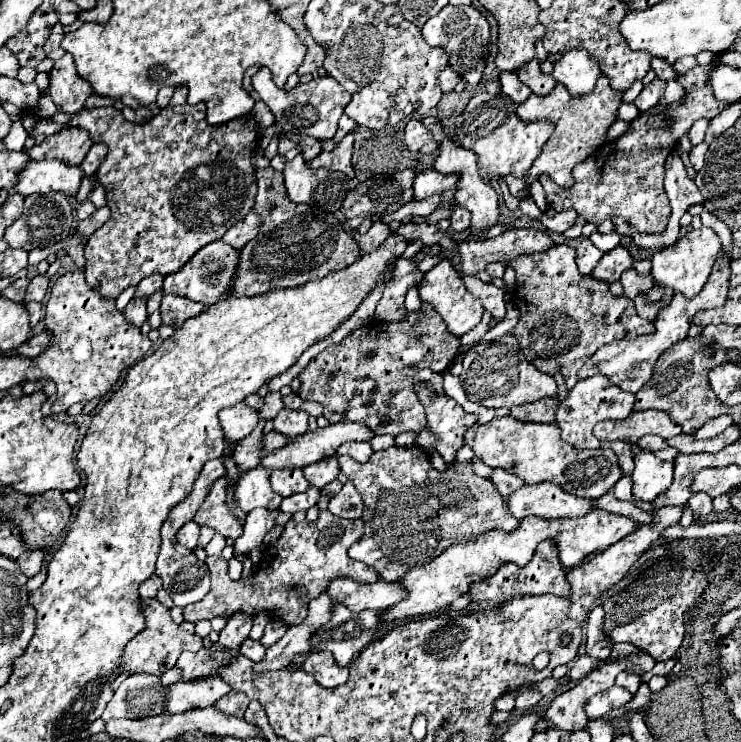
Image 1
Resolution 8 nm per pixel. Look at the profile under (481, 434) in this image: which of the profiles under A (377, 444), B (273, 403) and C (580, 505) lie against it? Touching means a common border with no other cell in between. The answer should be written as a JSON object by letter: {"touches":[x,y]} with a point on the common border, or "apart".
{"A":"apart","B":"apart","C":{"touches":[560,488]}}

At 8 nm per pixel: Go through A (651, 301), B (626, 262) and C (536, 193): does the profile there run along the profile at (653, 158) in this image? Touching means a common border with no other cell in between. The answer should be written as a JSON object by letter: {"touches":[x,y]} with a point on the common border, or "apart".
{"A":"apart","B":"apart","C":{"touches":[544,193]}}

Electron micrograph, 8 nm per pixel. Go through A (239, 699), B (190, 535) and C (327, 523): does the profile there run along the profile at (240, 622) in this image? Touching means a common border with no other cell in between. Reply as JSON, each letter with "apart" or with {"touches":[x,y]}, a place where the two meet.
{"A":"apart","B":"apart","C":{"touches":[240,611]}}

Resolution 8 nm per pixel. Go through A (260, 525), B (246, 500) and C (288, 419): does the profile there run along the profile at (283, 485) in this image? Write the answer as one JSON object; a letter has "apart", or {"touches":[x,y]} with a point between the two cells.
{"A":"apart","B":{"touches":[272,487]},"C":"apart"}

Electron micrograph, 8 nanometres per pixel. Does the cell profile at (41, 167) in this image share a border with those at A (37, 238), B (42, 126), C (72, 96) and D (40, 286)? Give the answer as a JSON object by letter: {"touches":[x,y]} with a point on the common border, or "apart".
{"A":{"touches":[50,192]},"B":"apart","C":"apart","D":"apart"}

